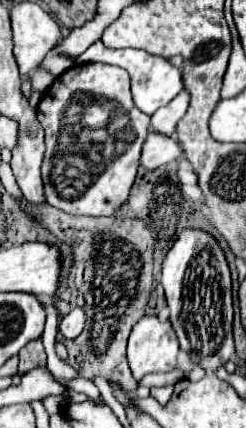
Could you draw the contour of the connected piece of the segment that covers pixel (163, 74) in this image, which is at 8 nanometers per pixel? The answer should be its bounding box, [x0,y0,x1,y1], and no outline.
[78,40,182,114]

